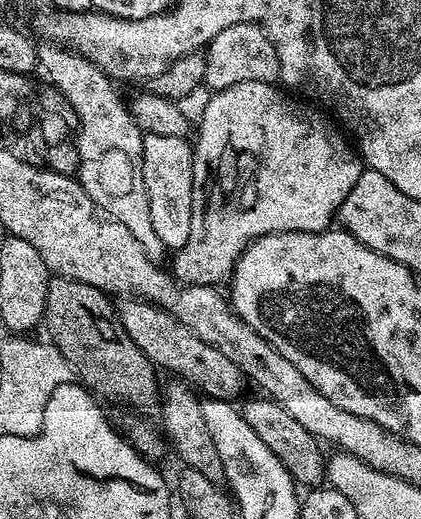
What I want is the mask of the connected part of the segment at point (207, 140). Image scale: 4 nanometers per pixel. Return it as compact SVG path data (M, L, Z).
M267 81L235 83L235 87L216 90L201 113L201 127L193 145L191 235L185 246L172 254L171 273L181 285L217 287L220 281L228 282L243 250L260 237L272 233L324 233L334 224L351 187L359 183L363 162L350 138L332 120L329 122L320 108L300 105L277 87Z

